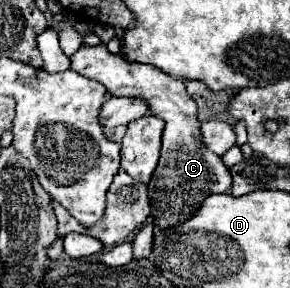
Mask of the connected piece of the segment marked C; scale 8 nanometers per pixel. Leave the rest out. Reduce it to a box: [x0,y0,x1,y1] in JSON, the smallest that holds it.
[71,44,231,230]

